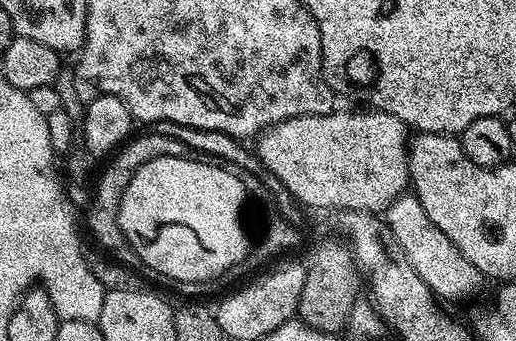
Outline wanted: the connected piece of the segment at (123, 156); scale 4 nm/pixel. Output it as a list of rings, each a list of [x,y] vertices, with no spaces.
[[[157,133],[151,135],[135,134],[109,160],[110,164],[101,171],[97,176],[98,188],[94,191],[94,204],[90,207],[90,212],[87,213],[86,219],[84,215],[84,223],[90,226],[90,231],[94,234],[94,239],[99,248],[110,247],[116,241],[122,239],[122,231],[118,228],[118,210],[120,209],[120,201],[124,197],[124,189],[128,189],[128,181],[132,181],[134,171],[140,169],[140,165],[144,165],[148,161],[152,161],[156,157],[184,157],[185,159],[199,158],[196,149],[188,149],[188,145],[180,145],[180,141],[172,141],[172,137],[164,137]]]

